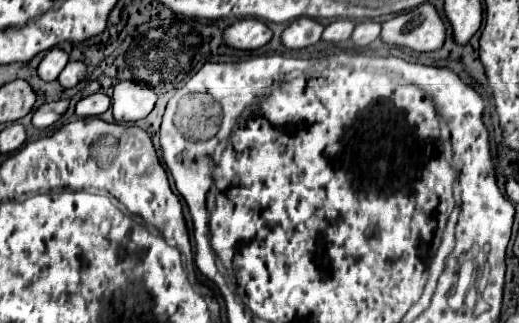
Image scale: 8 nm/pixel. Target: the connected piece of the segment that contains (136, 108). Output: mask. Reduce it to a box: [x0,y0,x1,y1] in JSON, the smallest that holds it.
[113,80,157,122]

